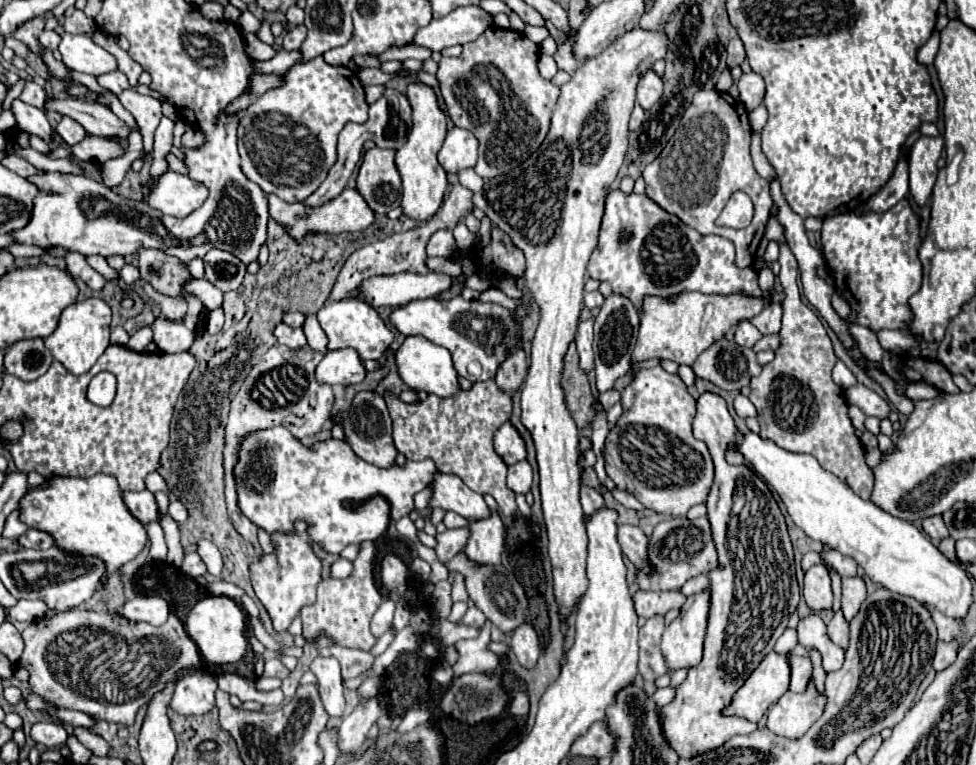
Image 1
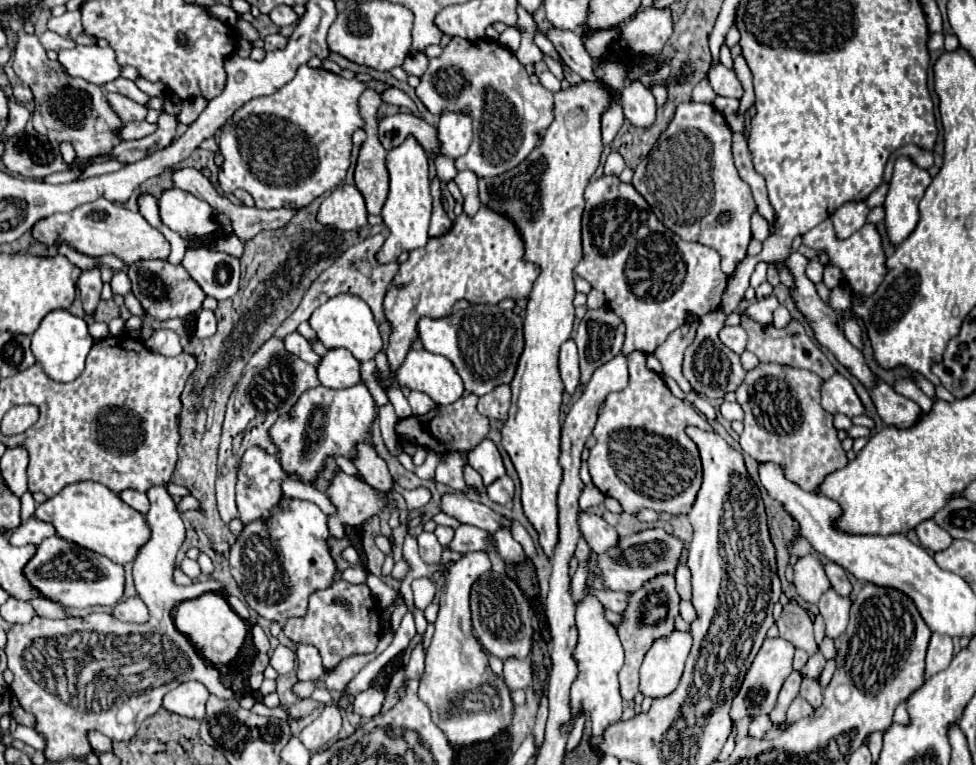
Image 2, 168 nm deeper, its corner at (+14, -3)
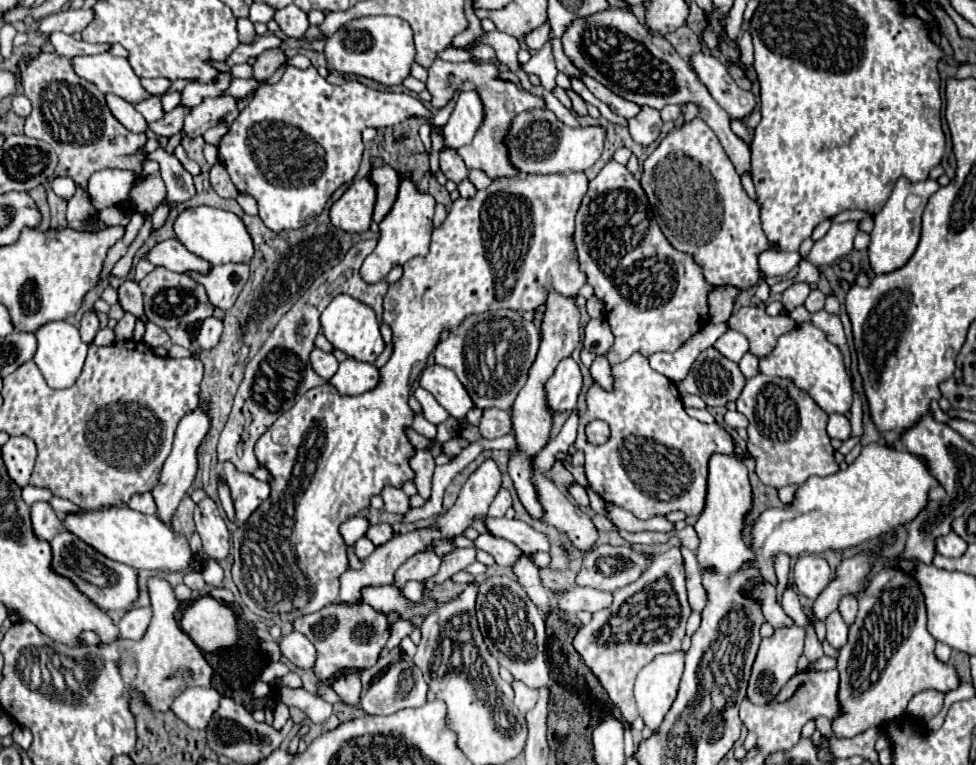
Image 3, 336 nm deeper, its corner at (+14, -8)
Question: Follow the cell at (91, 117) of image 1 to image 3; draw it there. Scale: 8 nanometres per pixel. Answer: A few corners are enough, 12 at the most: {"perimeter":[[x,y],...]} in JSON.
{"perimeter":[[176,106],[148,124],[158,138],[170,138],[182,128],[188,108]]}

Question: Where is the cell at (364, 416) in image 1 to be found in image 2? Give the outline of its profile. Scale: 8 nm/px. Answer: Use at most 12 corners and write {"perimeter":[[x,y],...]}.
{"perimeter":[[360,443],[354,465],[376,491],[390,493],[394,479],[376,449]]}

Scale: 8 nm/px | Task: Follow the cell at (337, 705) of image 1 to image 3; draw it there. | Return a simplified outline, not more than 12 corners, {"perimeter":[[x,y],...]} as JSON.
{"perimeter":[[292,630],[280,650],[298,668],[314,668],[316,648]]}

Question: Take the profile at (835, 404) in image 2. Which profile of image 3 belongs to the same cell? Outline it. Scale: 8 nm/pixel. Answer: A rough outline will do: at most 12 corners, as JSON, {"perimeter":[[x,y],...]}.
{"perimeter":[[814,324],[780,336],[760,372],[792,378],[828,414],[852,384],[840,350]]}

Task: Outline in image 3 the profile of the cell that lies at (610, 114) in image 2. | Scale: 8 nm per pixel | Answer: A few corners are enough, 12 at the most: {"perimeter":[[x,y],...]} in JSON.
{"perimeter":[[550,110],[512,120],[508,150],[526,174],[588,170],[604,126],[568,128]]}

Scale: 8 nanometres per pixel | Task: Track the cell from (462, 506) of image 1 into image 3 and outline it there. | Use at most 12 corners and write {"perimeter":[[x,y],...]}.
{"perimeter":[[484,518],[492,536],[524,554],[548,552],[548,540],[522,520]]}

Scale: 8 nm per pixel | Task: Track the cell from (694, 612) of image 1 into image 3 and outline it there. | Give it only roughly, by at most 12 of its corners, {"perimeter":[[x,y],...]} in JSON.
{"perimeter":[[684,650],[638,672],[634,696],[650,730],[676,698]]}

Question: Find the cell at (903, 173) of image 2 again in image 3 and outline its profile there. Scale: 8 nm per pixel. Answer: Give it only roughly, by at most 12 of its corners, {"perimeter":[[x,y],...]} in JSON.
{"perimeter":[[900,178],[874,216],[876,274],[908,262],[936,180]]}

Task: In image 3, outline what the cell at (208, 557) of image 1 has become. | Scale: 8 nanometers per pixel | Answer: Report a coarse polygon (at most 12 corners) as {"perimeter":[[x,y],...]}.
{"perimeter":[[206,560],[202,576],[206,584],[220,586],[224,572],[218,562]]}

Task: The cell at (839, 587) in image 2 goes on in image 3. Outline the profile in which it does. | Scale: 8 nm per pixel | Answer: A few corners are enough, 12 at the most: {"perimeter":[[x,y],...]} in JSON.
{"perimeter":[[842,596],[838,612],[846,624],[852,624],[858,610],[858,598]]}

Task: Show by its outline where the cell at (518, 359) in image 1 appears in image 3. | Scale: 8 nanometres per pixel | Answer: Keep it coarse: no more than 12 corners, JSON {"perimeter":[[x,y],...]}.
{"perimeter":[[484,410],[480,432],[484,438],[510,434],[506,410]]}

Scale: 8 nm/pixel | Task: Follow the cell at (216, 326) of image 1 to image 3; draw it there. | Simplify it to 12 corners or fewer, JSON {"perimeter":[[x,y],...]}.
{"perimeter":[[214,316],[202,322],[198,346],[214,348],[222,334],[222,322]]}

